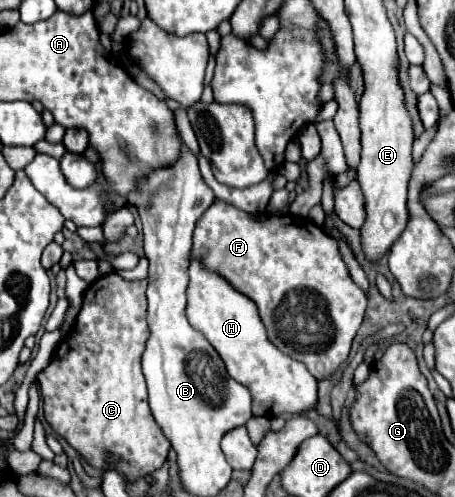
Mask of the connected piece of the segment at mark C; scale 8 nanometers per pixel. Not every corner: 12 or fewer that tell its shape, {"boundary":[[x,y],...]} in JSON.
{"boundary":[[101,276],[37,376],[45,420],[89,464],[149,476],[147,280]]}

